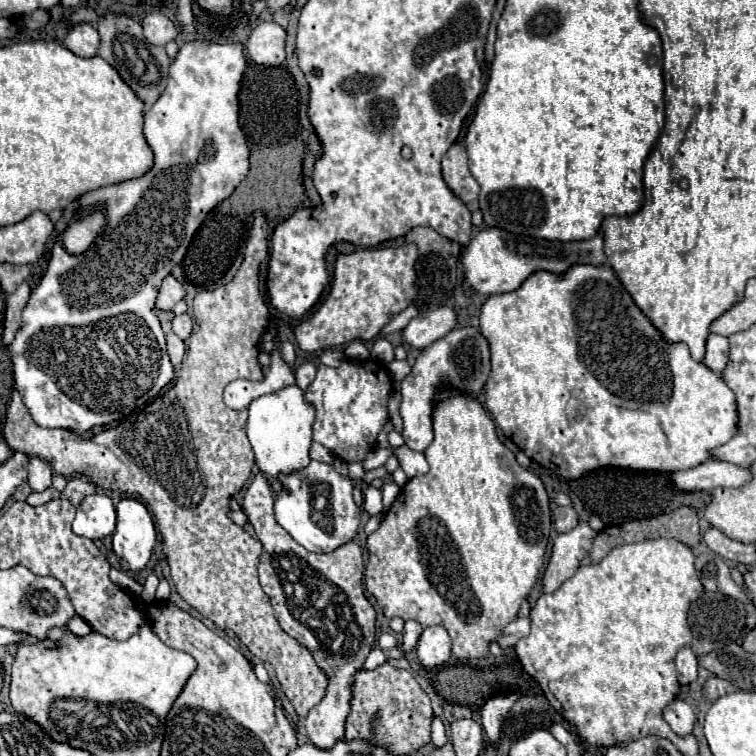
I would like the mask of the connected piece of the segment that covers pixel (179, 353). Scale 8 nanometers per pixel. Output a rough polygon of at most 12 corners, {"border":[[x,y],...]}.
{"border":[[167,334],[167,350],[173,366],[179,368],[185,344],[177,334]]}

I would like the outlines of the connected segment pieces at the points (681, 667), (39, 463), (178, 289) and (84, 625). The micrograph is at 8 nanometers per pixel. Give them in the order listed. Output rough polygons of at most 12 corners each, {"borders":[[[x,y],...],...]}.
{"borders":[[[691,648],[677,652],[681,684],[697,680],[697,656]],[[43,458],[29,460],[29,480],[35,492],[51,486],[53,470]],[[167,276],[155,300],[157,310],[171,310],[185,298],[185,288]],[[77,614],[68,622],[72,633],[81,637],[91,626]]]}

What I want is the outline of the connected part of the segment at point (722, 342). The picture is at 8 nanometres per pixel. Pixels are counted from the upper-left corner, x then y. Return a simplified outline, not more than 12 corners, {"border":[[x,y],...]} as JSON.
{"border":[[709,334],[703,364],[721,376],[729,360],[729,340]]}

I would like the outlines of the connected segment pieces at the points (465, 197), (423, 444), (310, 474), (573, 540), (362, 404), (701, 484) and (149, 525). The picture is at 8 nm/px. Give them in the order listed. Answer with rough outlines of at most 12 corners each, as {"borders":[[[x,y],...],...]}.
{"borders":[[[455,142],[443,156],[447,186],[479,208],[479,184],[469,172],[465,146]],[[463,326],[423,348],[401,382],[403,440],[433,442],[437,386],[479,398],[489,342]],[[311,460],[279,476],[279,526],[309,552],[353,540],[351,478]],[[587,520],[553,542],[543,592],[571,578],[597,532]],[[375,360],[319,366],[313,440],[363,462],[389,420]],[[709,460],[675,472],[679,490],[741,488],[751,468]],[[135,498],[117,504],[113,552],[143,570],[157,542],[147,508]]]}

